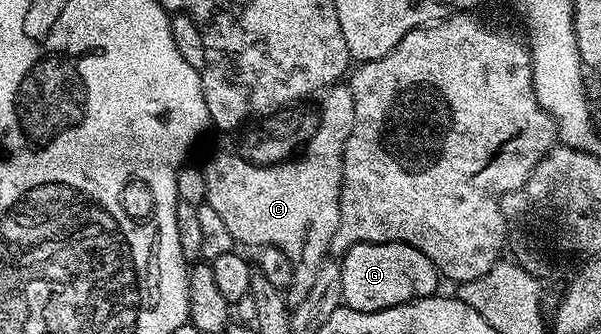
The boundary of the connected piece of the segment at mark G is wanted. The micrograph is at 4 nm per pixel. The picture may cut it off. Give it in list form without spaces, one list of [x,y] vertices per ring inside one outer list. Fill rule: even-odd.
[[[358,243],[344,253],[339,268],[341,269],[343,302],[346,307],[354,311],[373,313],[381,309],[396,307],[402,303],[411,303],[415,299],[425,299],[440,290],[441,276],[433,265],[433,261],[429,261],[425,253],[404,243]]]

